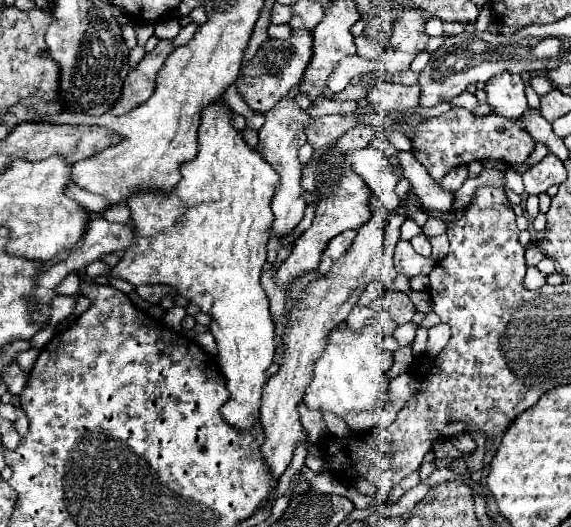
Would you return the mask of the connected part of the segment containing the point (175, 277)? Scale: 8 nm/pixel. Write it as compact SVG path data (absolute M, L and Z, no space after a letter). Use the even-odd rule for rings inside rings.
M216 99L202 111L198 141L200 149L196 159L180 165L182 179L170 193L140 189L136 195L130 195L128 207L132 211L136 243L122 255L120 263L110 269L110 275L120 277L132 285L172 285L180 291L182 297L188 297L192 303L200 305L203 313L210 315L210 333L218 345L218 367L230 391L230 399L224 403L220 413L226 423L238 431L250 431L258 423L262 389L268 381L266 369L274 363L276 353L274 323L268 311L268 297L260 285L260 273L262 265L266 263L266 243L270 239L274 221L270 201L278 185L278 175L258 151L248 147L244 137L232 127L232 109L222 99Z

